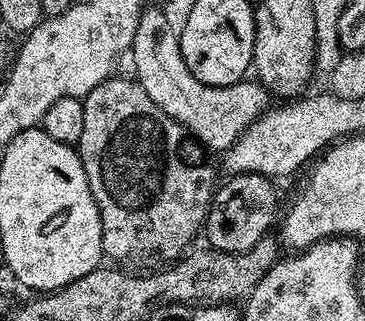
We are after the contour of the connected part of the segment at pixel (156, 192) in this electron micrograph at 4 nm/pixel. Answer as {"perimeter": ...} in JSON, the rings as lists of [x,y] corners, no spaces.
{"perimeter":[[[115,79],[101,82],[88,96],[82,97],[85,122],[81,142],[77,145],[89,190],[99,207],[103,255],[108,261],[119,262],[115,260],[147,260],[154,252],[160,252],[171,262],[192,247],[191,239],[198,232],[200,235],[206,225],[217,179],[203,161],[203,145],[176,120],[169,118],[169,114],[145,94],[138,80]]]}

